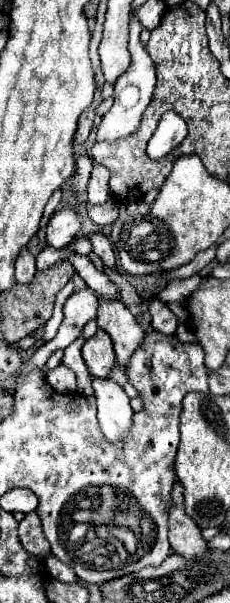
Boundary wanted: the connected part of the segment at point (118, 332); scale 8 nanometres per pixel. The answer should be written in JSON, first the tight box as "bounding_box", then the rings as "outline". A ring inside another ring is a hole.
{"bounding_box":[97,299,145,369],"outline":[[[99,299],[99,303],[97,323],[111,335],[117,363],[127,369],[133,351],[139,349],[145,339],[145,331],[123,303],[105,303],[103,299]]]}

